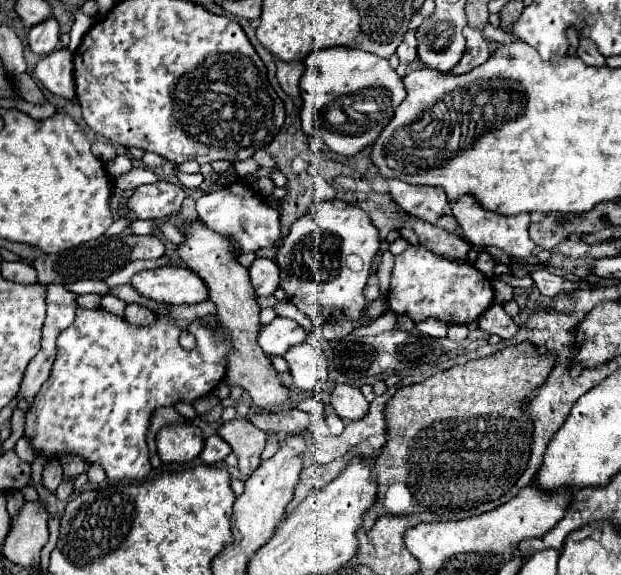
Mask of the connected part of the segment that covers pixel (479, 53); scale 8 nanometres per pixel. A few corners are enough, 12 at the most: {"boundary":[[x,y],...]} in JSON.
{"boundary":[[471,26],[465,28],[467,48],[453,72],[487,62],[487,40]]}

